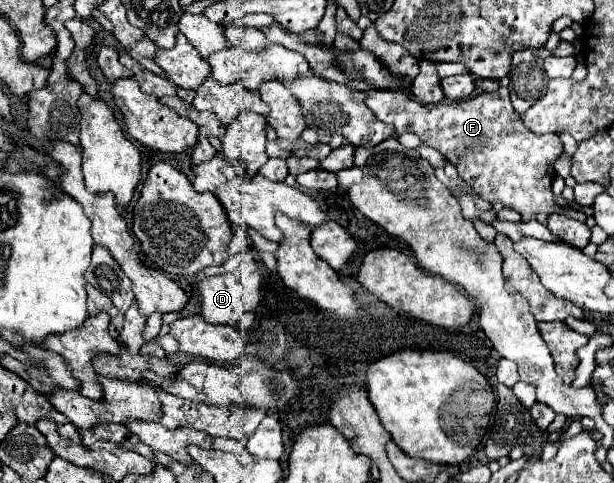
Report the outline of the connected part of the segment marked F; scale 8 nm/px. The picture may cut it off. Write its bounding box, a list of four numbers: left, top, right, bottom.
[261,24,568,223]

